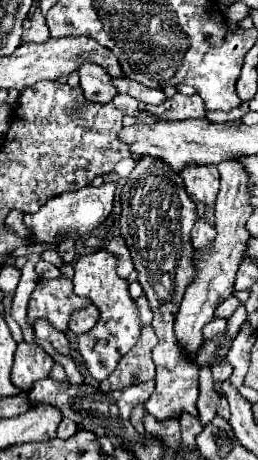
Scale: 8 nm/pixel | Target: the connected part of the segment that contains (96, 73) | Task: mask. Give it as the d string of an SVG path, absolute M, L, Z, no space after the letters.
M85 62L77 68L79 80L81 80L81 88L85 92L85 98L91 102L111 102L117 94L117 90L111 84L111 76L105 72L105 68Z

